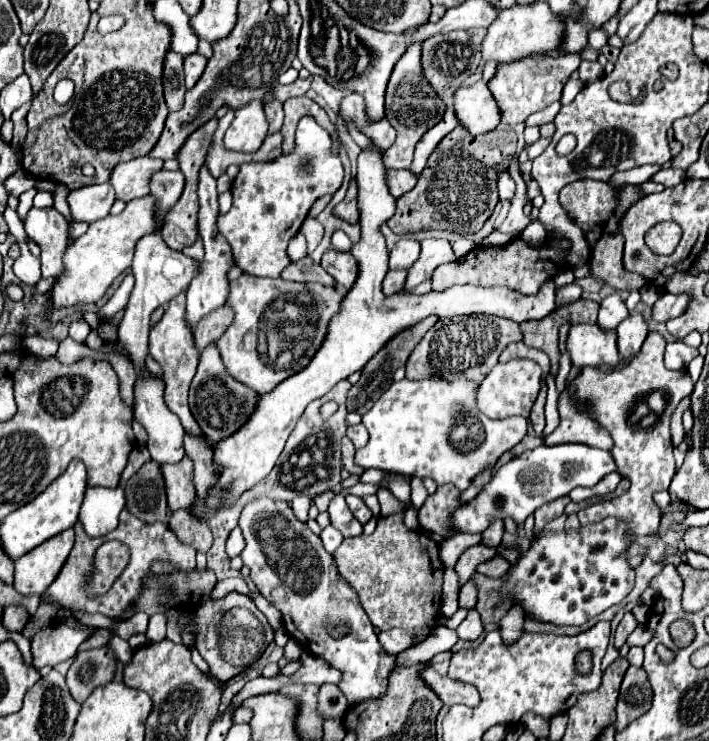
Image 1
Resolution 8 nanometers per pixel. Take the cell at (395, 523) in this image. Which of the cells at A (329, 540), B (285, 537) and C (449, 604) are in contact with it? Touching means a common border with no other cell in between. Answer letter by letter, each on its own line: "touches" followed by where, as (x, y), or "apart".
A: touches (338, 546)
B: touches (354, 591)
C: touches (441, 589)

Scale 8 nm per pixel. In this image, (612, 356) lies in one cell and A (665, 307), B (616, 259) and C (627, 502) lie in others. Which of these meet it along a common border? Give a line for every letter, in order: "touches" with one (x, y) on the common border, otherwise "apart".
A: apart
B: apart
C: touches (594, 366)

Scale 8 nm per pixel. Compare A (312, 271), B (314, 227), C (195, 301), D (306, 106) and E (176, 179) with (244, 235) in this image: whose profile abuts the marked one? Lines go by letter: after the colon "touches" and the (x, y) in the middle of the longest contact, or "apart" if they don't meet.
A: touches (284, 268)
B: touches (302, 223)
C: touches (225, 238)
D: touches (320, 125)
E: apart

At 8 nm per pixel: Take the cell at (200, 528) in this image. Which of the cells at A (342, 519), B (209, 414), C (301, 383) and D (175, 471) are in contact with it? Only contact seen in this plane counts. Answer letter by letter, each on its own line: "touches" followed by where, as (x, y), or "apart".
A: apart
B: apart
C: touches (197, 516)
D: touches (180, 508)

